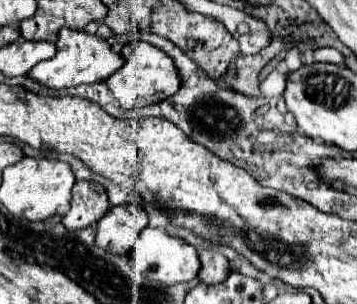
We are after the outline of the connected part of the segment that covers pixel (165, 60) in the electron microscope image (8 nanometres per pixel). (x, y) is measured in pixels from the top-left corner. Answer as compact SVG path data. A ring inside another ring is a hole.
M136 40L130 44L124 44L120 56L124 58L124 66L120 70L116 70L108 80L108 88L114 96L114 102L124 108L124 110L132 110L132 108L142 108L148 104L156 104L162 102L164 98L170 98L178 86L180 86L180 78L176 72L174 62L156 46Z

